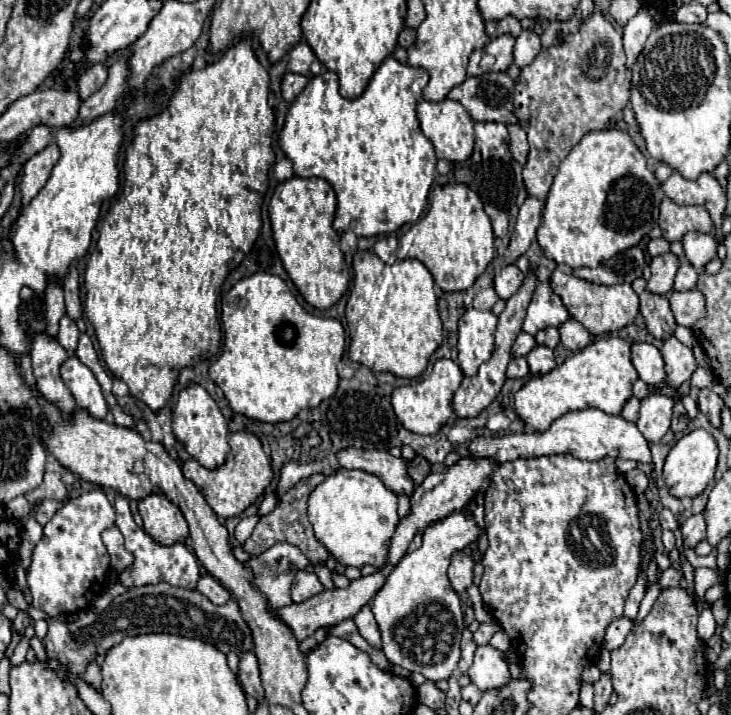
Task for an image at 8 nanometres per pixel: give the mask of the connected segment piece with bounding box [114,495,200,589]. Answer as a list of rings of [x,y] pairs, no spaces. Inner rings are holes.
[[[120,495],[116,497],[116,525],[120,527],[124,539],[126,539],[126,549],[134,555],[132,565],[128,565],[120,573],[120,583],[130,589],[130,587],[142,587],[148,583],[168,583],[174,587],[184,587],[184,589],[196,589],[196,583],[200,579],[200,567],[196,567],[196,555],[190,553],[184,543],[174,543],[174,545],[160,545],[154,541],[148,533],[144,533],[132,519],[128,501],[124,501]]]

